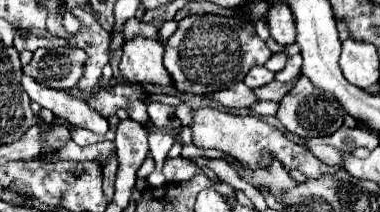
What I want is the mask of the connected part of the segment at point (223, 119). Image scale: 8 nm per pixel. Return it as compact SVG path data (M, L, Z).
M199 107L193 113L191 119L191 131L193 131L193 145L195 147L203 147L203 149L219 149L223 153L229 153L233 157L237 157L239 161L243 161L249 167L259 167L265 165L263 155L275 155L285 169L299 169L301 173L305 173L307 177L315 179L323 173L337 173L341 167L329 167L325 163L321 163L307 147L293 143L287 135L283 135L275 125L263 121L261 117L255 115L231 115L225 111L219 111L215 107Z

